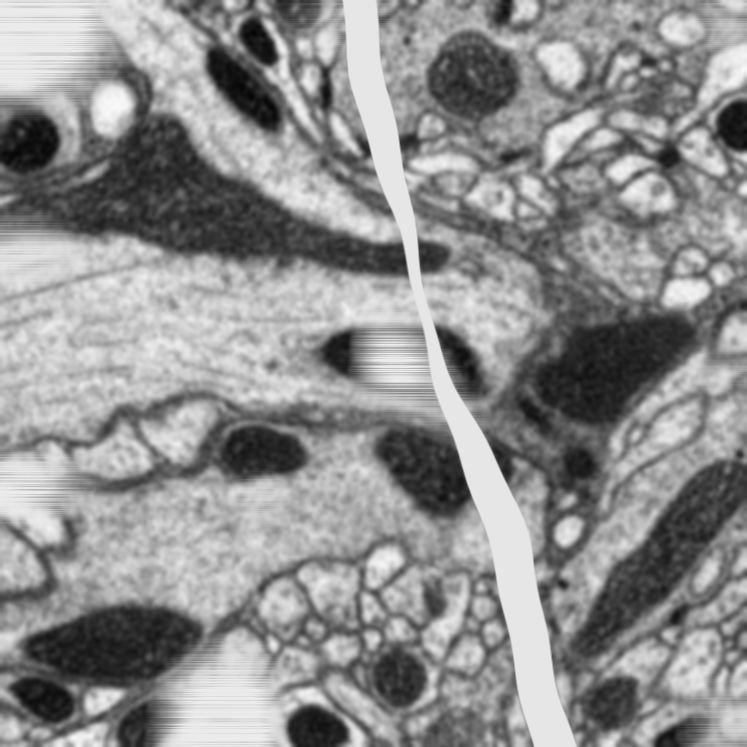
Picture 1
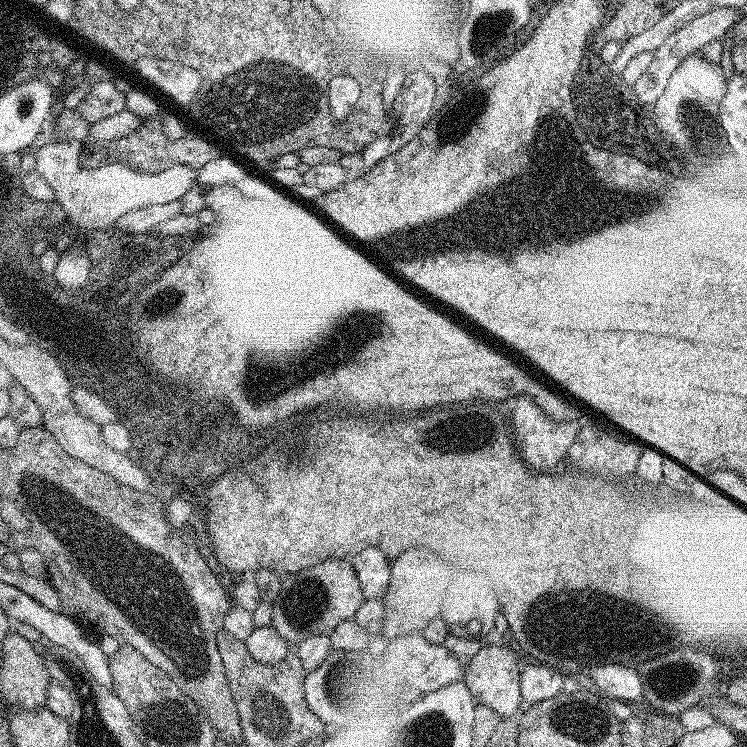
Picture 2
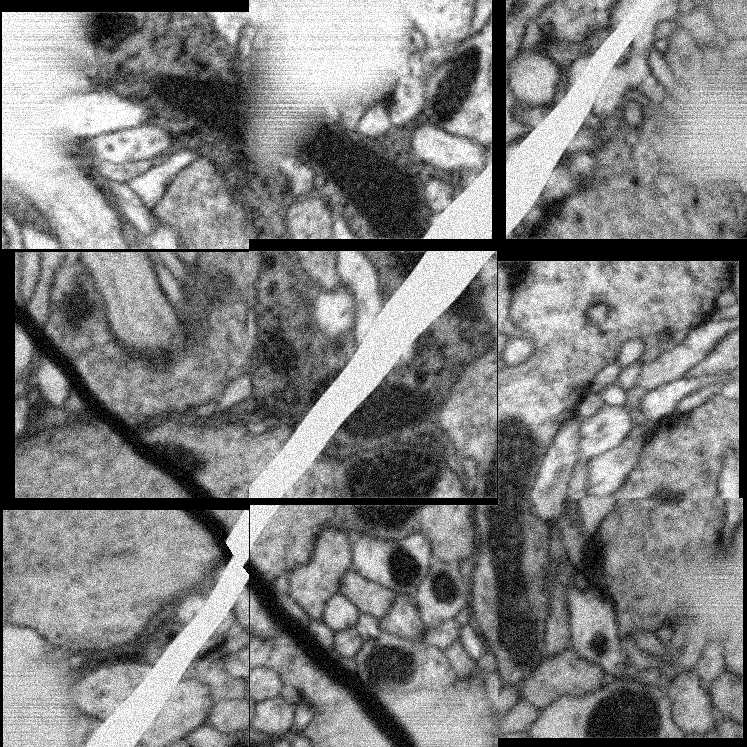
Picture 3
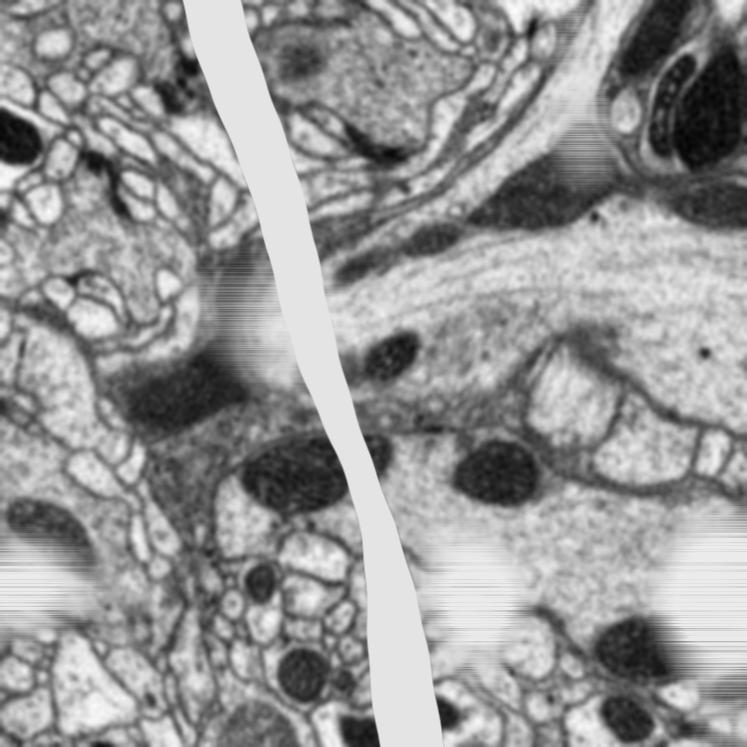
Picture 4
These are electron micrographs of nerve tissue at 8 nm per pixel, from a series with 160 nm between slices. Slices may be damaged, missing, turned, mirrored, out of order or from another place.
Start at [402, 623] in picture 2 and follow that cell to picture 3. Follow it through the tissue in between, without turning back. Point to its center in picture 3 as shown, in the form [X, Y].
[313, 584]

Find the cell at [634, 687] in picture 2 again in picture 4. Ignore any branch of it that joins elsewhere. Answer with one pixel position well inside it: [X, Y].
[683, 695]

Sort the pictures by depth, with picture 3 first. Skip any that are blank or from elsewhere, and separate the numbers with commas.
3, 4, 1, 2

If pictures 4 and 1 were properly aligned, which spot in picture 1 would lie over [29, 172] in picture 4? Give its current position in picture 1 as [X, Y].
[727, 154]

